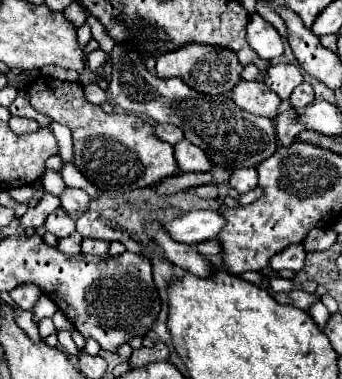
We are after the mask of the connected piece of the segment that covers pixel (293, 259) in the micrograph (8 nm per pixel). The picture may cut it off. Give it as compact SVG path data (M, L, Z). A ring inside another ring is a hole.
M291 244L291 246L283 248L283 252L279 252L271 258L273 270L299 272L303 266L305 266L305 250L301 244Z

